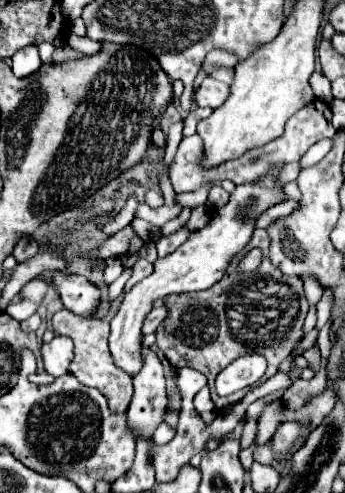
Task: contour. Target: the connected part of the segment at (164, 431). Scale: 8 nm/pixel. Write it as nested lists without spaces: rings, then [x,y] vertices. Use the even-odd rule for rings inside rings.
[[[162,423],[162,425],[156,429],[156,433],[154,433],[152,439],[154,439],[158,445],[162,445],[162,443],[168,443],[172,437],[174,437],[174,429],[170,429],[166,423]]]

